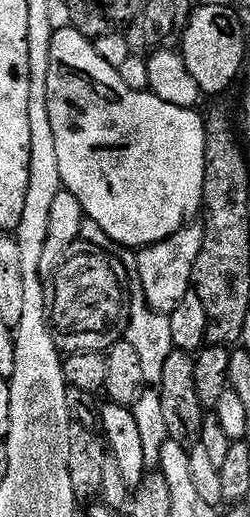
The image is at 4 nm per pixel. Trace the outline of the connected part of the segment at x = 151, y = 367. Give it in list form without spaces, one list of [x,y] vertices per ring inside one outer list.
[[[134,285],[130,297],[138,297],[138,301],[130,301],[130,322],[126,328],[125,340],[130,341],[132,347],[136,347],[144,370],[144,379],[147,386],[150,386],[143,389],[140,399],[132,408],[144,446],[144,463],[147,470],[154,471],[158,469],[160,451],[164,449],[164,443],[170,440],[168,427],[164,424],[164,407],[160,407],[160,391],[156,386],[160,383],[160,375],[164,375],[164,362],[168,355],[174,352],[175,347],[172,343],[169,316],[152,311],[152,307],[148,307],[144,293],[138,293],[138,285]]]

